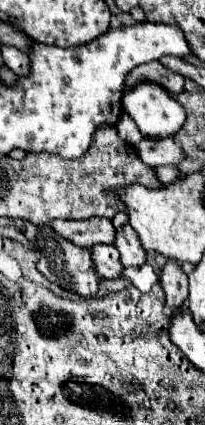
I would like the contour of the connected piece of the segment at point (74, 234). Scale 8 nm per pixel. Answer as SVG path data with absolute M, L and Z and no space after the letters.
M91 217L81 223L73 223L73 219L71 221L55 219L51 227L53 231L57 231L57 235L61 235L63 239L69 239L71 243L79 247L93 247L97 243L113 243L113 237L115 237L115 227L111 219L105 219L105 217Z

